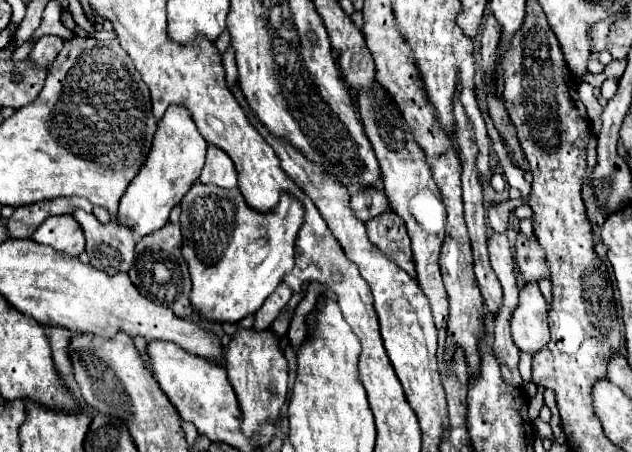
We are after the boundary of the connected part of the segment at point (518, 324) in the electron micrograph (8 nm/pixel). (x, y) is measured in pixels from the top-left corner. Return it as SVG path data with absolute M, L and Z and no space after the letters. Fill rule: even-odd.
M524 284L520 288L518 306L512 312L510 326L514 344L522 352L538 352L550 340L548 332L548 308L538 284Z

